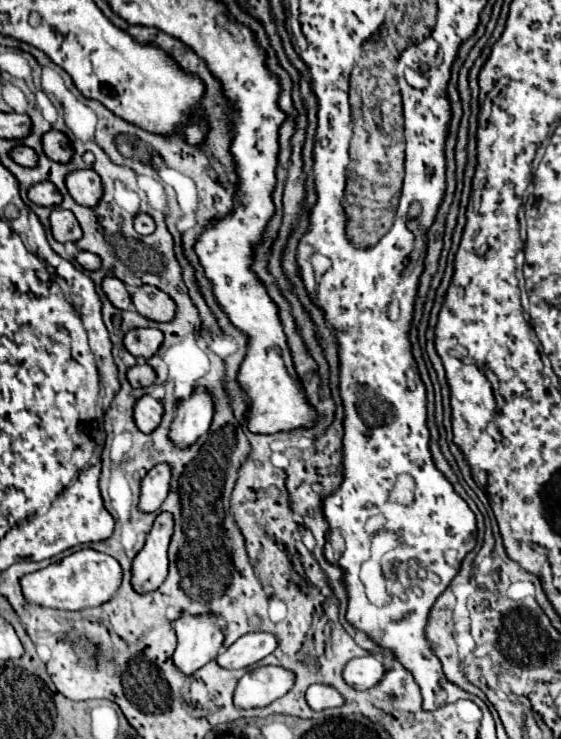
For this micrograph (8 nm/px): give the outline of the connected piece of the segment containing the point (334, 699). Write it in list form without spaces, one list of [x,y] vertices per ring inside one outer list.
[[[327,684],[309,686],[305,698],[313,710],[325,710],[325,708],[335,708],[345,704],[345,698],[333,686],[327,686]]]

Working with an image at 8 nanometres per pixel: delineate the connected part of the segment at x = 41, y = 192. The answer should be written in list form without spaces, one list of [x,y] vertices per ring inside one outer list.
[[[39,182],[39,184],[31,186],[27,196],[31,202],[35,202],[39,206],[49,206],[49,208],[59,206],[63,202],[63,196],[59,194],[55,184],[51,184],[51,182]]]

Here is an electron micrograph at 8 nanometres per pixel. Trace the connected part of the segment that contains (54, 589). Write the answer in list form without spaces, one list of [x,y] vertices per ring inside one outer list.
[[[85,548],[73,552],[71,556],[65,556],[57,564],[49,564],[43,570],[23,576],[21,588],[27,602],[31,604],[59,608],[59,610],[83,610],[109,602],[113,594],[119,590],[121,580],[123,580],[123,570],[113,556],[97,552],[93,548]]]

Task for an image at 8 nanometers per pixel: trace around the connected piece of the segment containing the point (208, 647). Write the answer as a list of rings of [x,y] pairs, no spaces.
[[[213,612],[199,616],[181,616],[173,622],[173,628],[179,640],[173,662],[185,674],[193,674],[217,658],[219,648],[225,640],[225,632],[219,626],[219,616]]]

